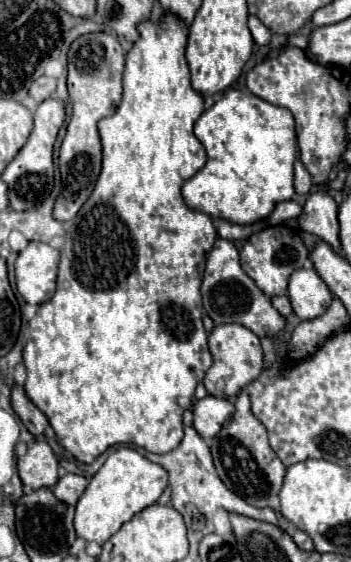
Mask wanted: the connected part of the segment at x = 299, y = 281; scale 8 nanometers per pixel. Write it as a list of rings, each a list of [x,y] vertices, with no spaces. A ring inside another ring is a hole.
[[[313,268],[295,270],[289,278],[287,290],[291,290],[289,300],[293,306],[293,312],[301,320],[319,318],[319,314],[323,314],[323,310],[327,310],[327,306],[331,306],[333,294]]]

